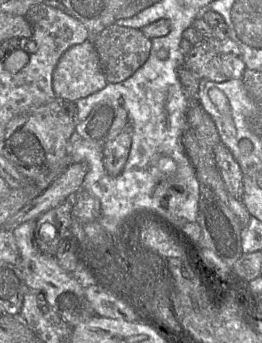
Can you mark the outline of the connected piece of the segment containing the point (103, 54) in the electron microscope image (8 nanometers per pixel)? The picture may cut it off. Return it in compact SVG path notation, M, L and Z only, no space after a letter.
M112 24L95 37L94 46L107 82L120 83L148 60L152 40L141 29Z

